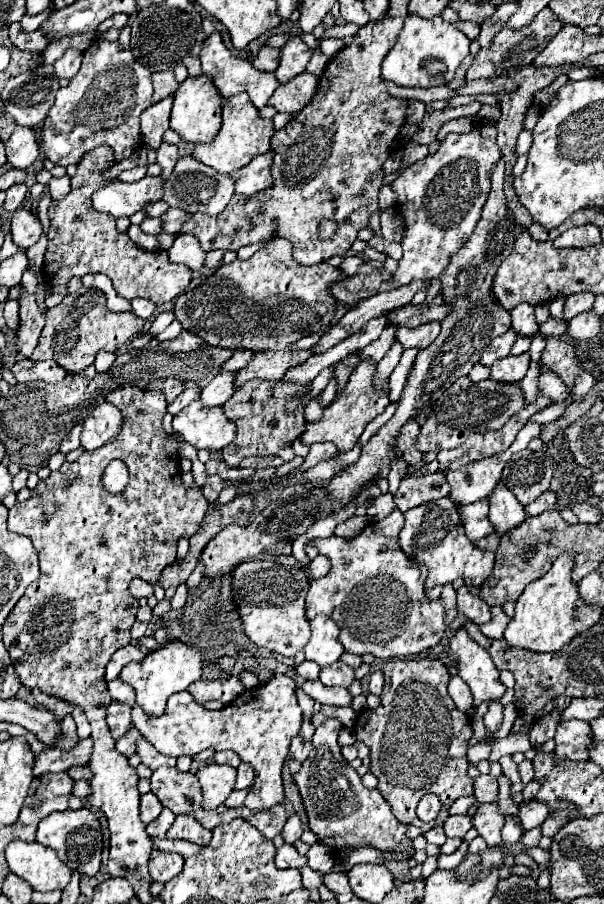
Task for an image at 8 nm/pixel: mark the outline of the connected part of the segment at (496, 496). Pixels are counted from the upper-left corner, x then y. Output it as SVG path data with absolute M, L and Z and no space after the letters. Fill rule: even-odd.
M500 482L490 500L490 520L496 526L496 534L502 536L508 530L516 528L520 522L526 520L526 512L524 506L516 500L516 496L512 494L510 488L506 488L504 482Z

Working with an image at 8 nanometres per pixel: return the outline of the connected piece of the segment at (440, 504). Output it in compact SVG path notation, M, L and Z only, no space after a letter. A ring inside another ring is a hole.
M448 496L412 508L404 516L406 524L400 532L400 546L408 558L428 568L426 590L430 590L436 584L454 582L456 578L472 580L474 586L480 586L490 576L494 566L494 554L488 550L480 550L466 538L456 504Z

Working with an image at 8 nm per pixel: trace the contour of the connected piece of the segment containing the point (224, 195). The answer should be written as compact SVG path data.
M192 156L180 158L172 176L164 184L164 202L168 202L172 208L180 208L192 214L206 212L210 216L216 216L226 208L232 196L234 196L234 180L226 174L218 174L216 170L212 170L210 166L204 166Z

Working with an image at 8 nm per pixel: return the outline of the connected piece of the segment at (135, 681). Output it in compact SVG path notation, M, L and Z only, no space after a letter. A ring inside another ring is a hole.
M168 640L166 644L158 646L154 652L150 652L142 662L128 664L120 678L128 682L136 690L136 704L144 708L144 712L152 716L162 716L166 702L172 694L186 690L192 682L200 680L204 666L204 654L198 648L192 648L184 644L182 640Z

